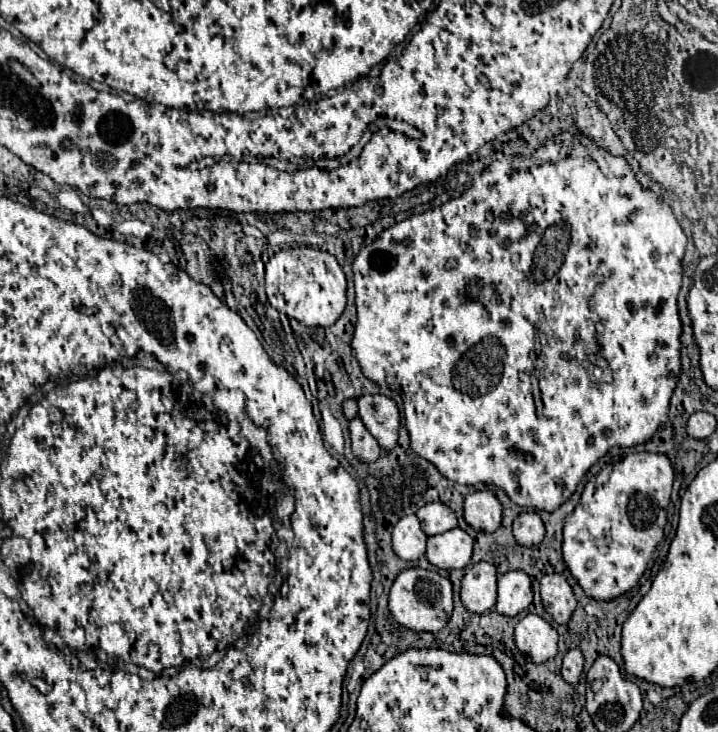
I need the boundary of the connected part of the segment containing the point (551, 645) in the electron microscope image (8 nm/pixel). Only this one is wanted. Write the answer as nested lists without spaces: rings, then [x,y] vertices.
[[[525,615],[515,627],[517,649],[535,663],[545,663],[557,655],[557,631],[539,615]]]

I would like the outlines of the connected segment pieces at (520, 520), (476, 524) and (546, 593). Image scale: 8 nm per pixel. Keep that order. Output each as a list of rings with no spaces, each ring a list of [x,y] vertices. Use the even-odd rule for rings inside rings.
[[[523,511],[513,521],[513,533],[521,545],[539,545],[545,537],[545,525],[541,521],[541,515],[537,511]]]
[[[475,491],[465,497],[465,521],[473,529],[483,529],[487,533],[495,531],[503,519],[503,505],[493,491]]]
[[[549,573],[541,579],[541,599],[545,609],[557,623],[567,623],[577,607],[571,585],[559,573]]]

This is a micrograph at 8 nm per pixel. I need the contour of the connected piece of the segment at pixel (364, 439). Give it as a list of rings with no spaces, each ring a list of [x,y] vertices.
[[[359,417],[351,419],[349,433],[351,433],[351,449],[359,459],[375,461],[381,455],[381,447],[377,443],[377,439],[367,431],[365,423]]]

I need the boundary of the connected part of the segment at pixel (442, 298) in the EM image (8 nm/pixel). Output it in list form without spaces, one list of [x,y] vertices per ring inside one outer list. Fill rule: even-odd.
[[[571,129],[571,133],[563,133],[559,139],[549,139],[545,147],[537,149],[529,157],[517,155],[517,157],[497,159],[479,177],[473,179],[473,185],[459,199],[451,199],[437,209],[425,211],[421,215],[413,215],[385,229],[379,235],[379,239],[363,247],[353,261],[355,293],[357,293],[355,299],[357,325],[353,335],[355,357],[363,373],[371,381],[383,385],[385,380],[390,387],[403,391],[405,419],[407,419],[405,425],[411,435],[413,451],[419,453],[421,457],[427,457],[427,461],[431,461],[451,481],[459,481],[461,485],[477,485],[477,483],[497,485],[507,491],[513,503],[521,507],[533,507],[537,511],[541,509],[553,511],[561,503],[565,503],[573,495],[581,477],[613,445],[633,447],[651,439],[657,433],[657,429],[667,421],[669,399],[681,373],[681,361],[679,361],[681,321],[677,313],[677,295],[681,289],[681,257],[685,253],[687,237],[679,227],[673,211],[655,193],[643,191],[637,185],[623,157],[613,157],[605,149],[599,147],[595,149],[595,147],[597,145],[593,141],[585,139],[575,129]],[[571,145],[587,145],[587,151],[583,151],[583,155],[571,155],[569,149]],[[525,277],[528,277],[533,285],[519,293],[519,283]],[[599,289],[609,289],[605,291],[607,293],[605,297],[609,297],[609,301],[599,301],[601,299],[597,297]],[[487,333],[499,333],[499,337],[503,337],[503,345],[499,343],[499,339],[487,337]],[[595,341],[599,353],[593,351]],[[451,369],[453,369],[455,385],[451,381]],[[535,369],[539,369],[541,373],[537,381],[533,381]]]

